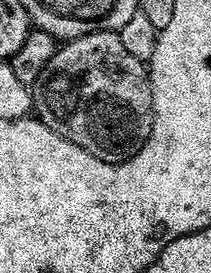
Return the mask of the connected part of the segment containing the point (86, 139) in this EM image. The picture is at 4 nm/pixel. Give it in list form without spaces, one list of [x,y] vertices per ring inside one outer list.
[[[94,32],[76,40],[69,40],[57,51],[55,58],[50,62],[50,66],[46,66],[46,70],[42,70],[40,80],[34,86],[34,112],[35,115],[40,115],[37,116],[39,123],[43,124],[47,131],[62,134],[62,138],[66,142],[74,142],[74,146],[94,154],[94,158],[98,158],[102,162],[122,164],[144,149],[144,144],[152,133],[152,82],[149,69],[146,67],[145,61],[134,58],[134,54],[126,51],[126,46],[122,46],[120,37],[115,32]]]

